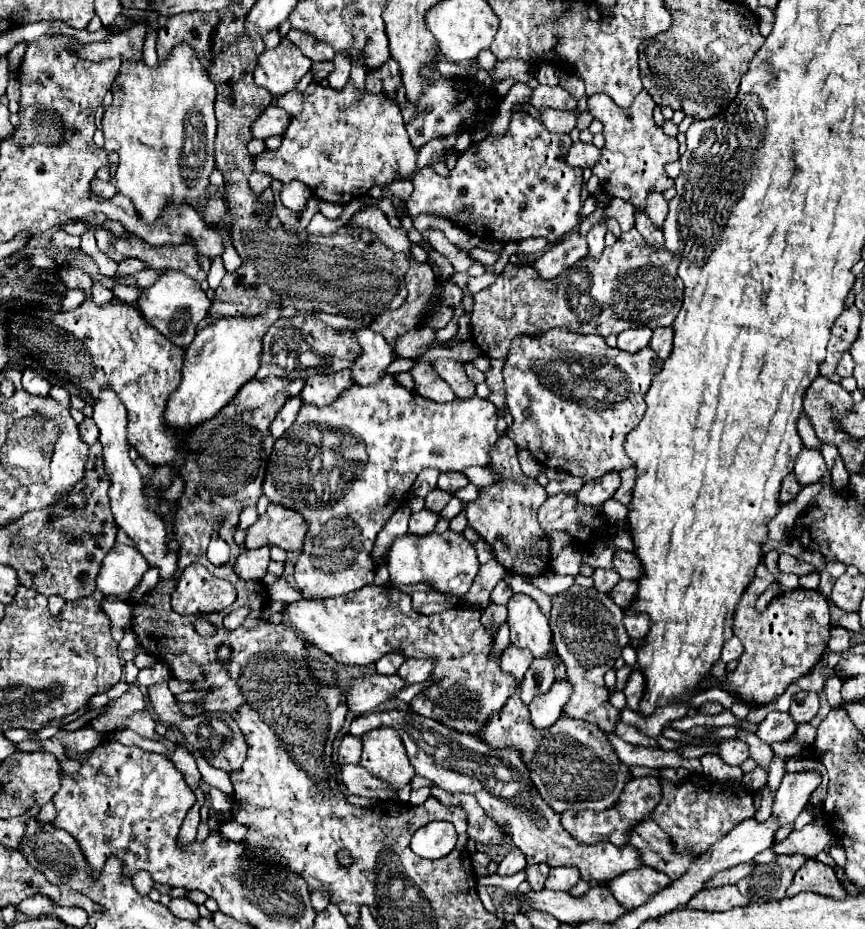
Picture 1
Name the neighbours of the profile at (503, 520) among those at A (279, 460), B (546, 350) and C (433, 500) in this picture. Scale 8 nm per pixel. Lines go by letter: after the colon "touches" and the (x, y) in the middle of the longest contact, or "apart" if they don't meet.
A: touches (491, 451)
B: touches (512, 439)
C: apart

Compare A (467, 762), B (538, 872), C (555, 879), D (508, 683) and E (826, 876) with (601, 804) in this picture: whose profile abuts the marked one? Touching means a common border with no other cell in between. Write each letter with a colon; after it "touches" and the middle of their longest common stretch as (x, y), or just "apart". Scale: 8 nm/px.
A: touches (523, 764)
B: apart
C: apart
D: touches (507, 697)
E: apart

